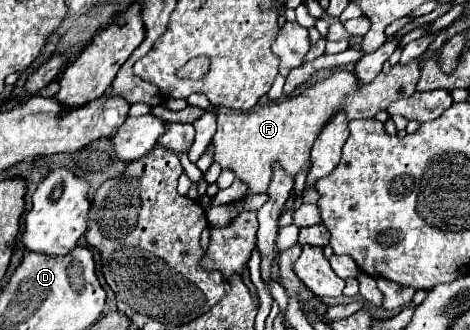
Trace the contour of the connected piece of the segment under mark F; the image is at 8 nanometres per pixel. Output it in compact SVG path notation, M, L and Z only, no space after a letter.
M420 55L416 59L412 59L410 63L402 65L396 63L386 71L380 71L378 79L374 79L372 83L358 83L358 77L354 71L336 71L332 77L318 81L316 85L304 89L302 93L288 97L288 99L280 99L276 103L270 103L266 107L260 107L256 111L250 113L230 113L230 111L220 111L218 113L218 131L212 139L214 145L214 161L218 161L222 165L222 169L232 169L236 173L236 177L240 181L244 181L250 189L250 193L266 193L274 169L272 163L280 163L280 167L296 177L300 171L310 171L310 149L318 137L318 133L322 131L322 127L334 117L338 115L338 111L342 111L346 115L346 119L370 119L374 117L378 111L384 111L392 101L402 99L402 97L410 97L416 93L416 83L420 79L420 63L426 57Z

